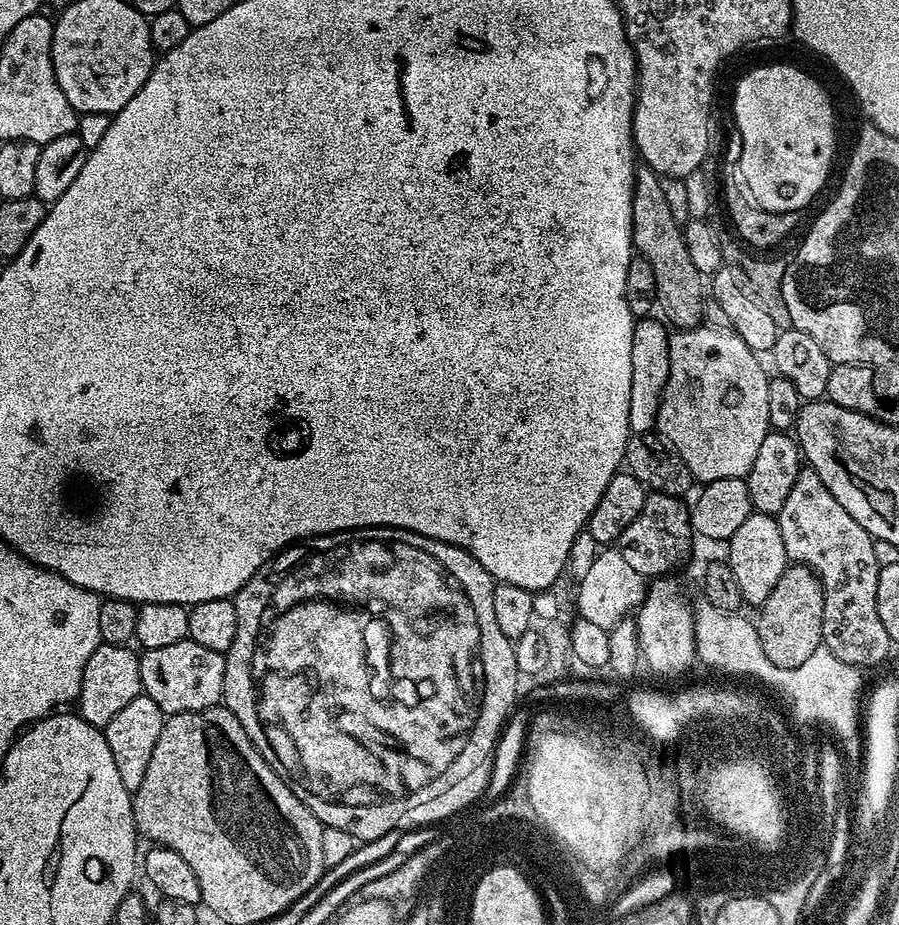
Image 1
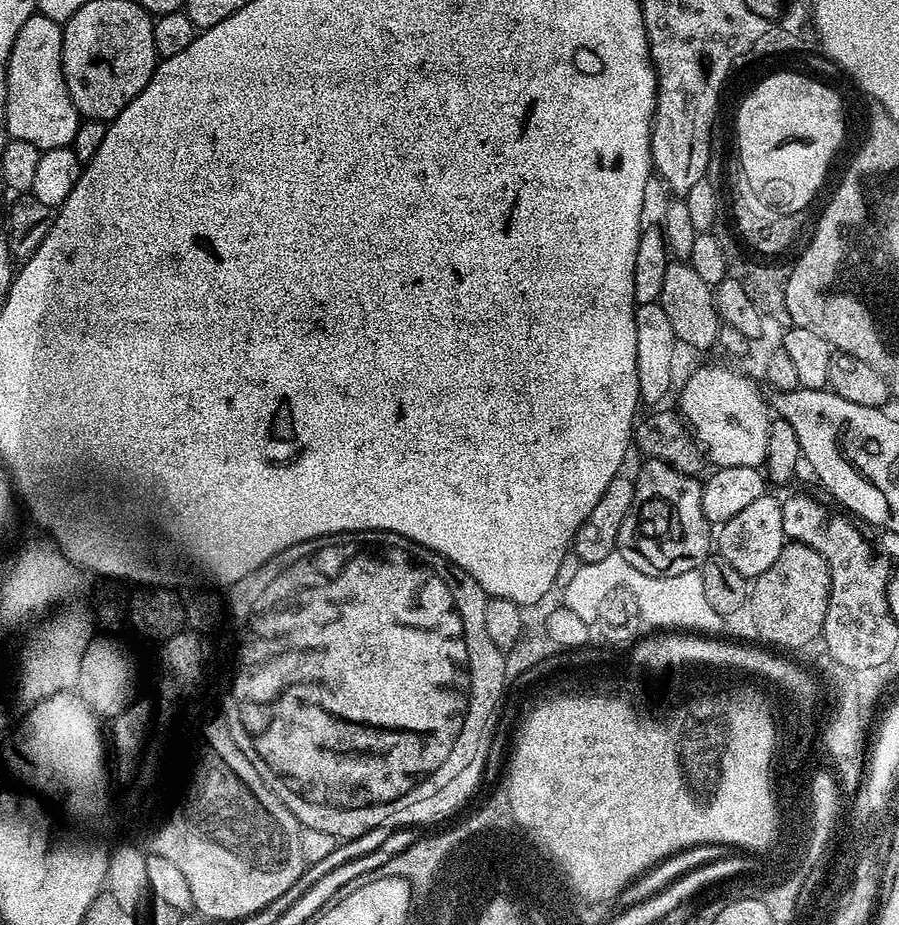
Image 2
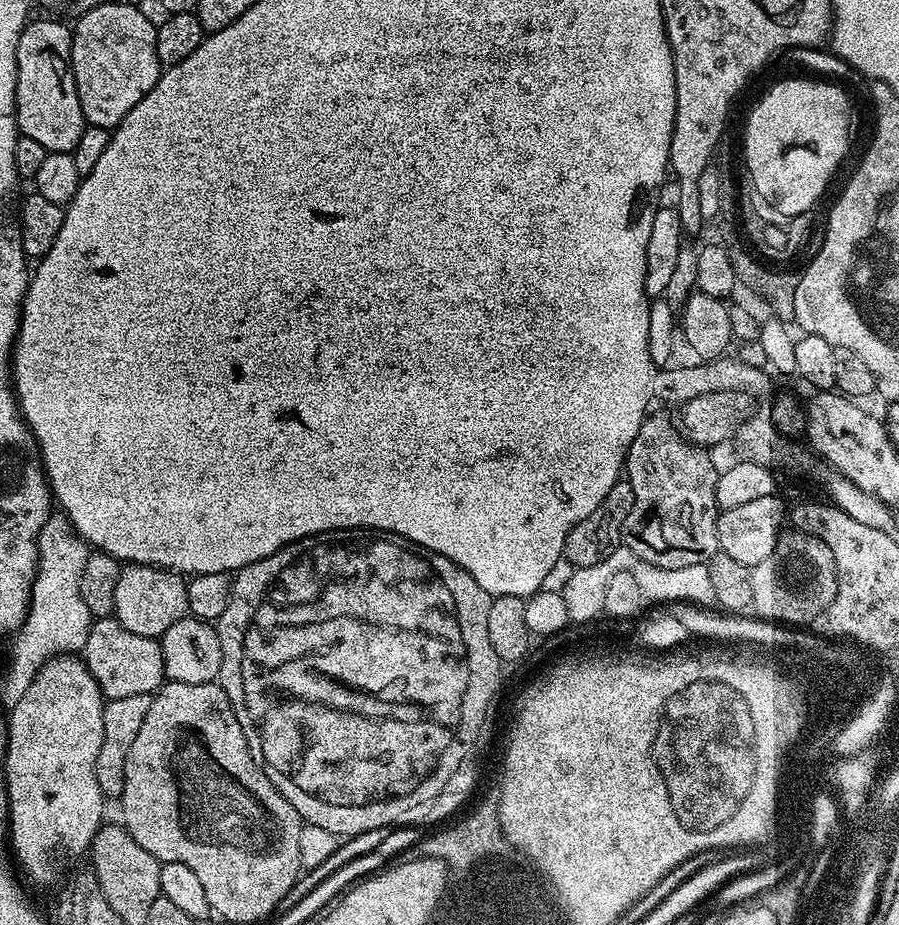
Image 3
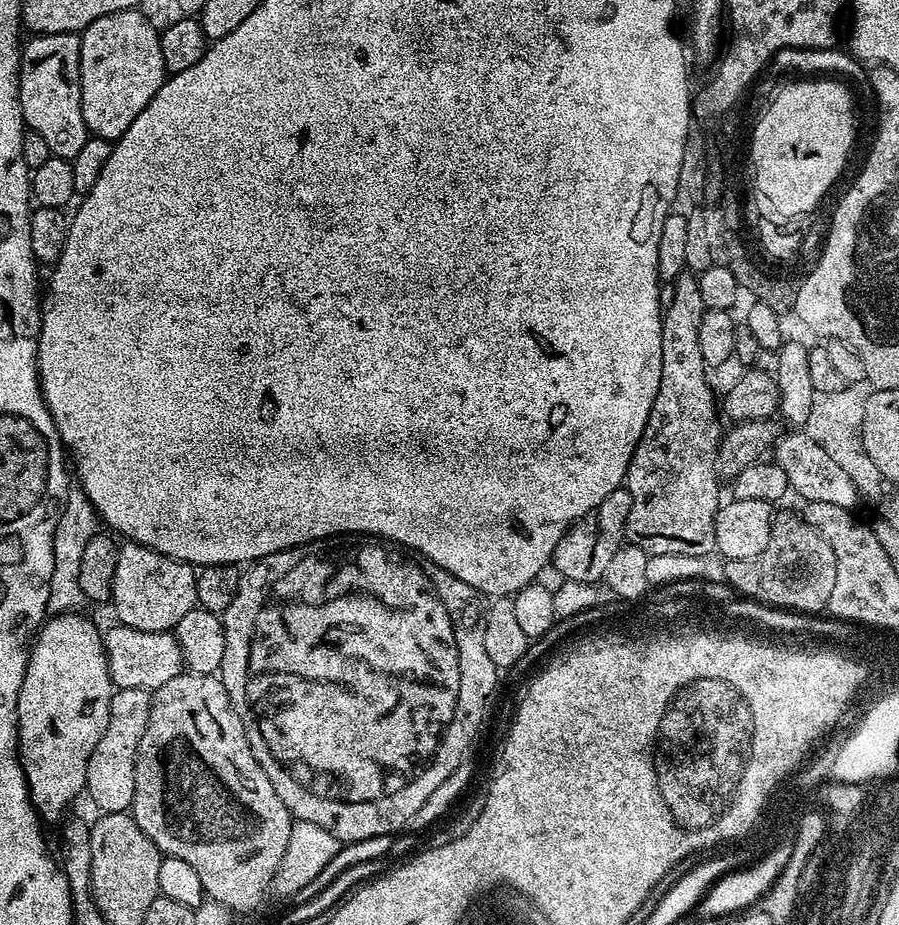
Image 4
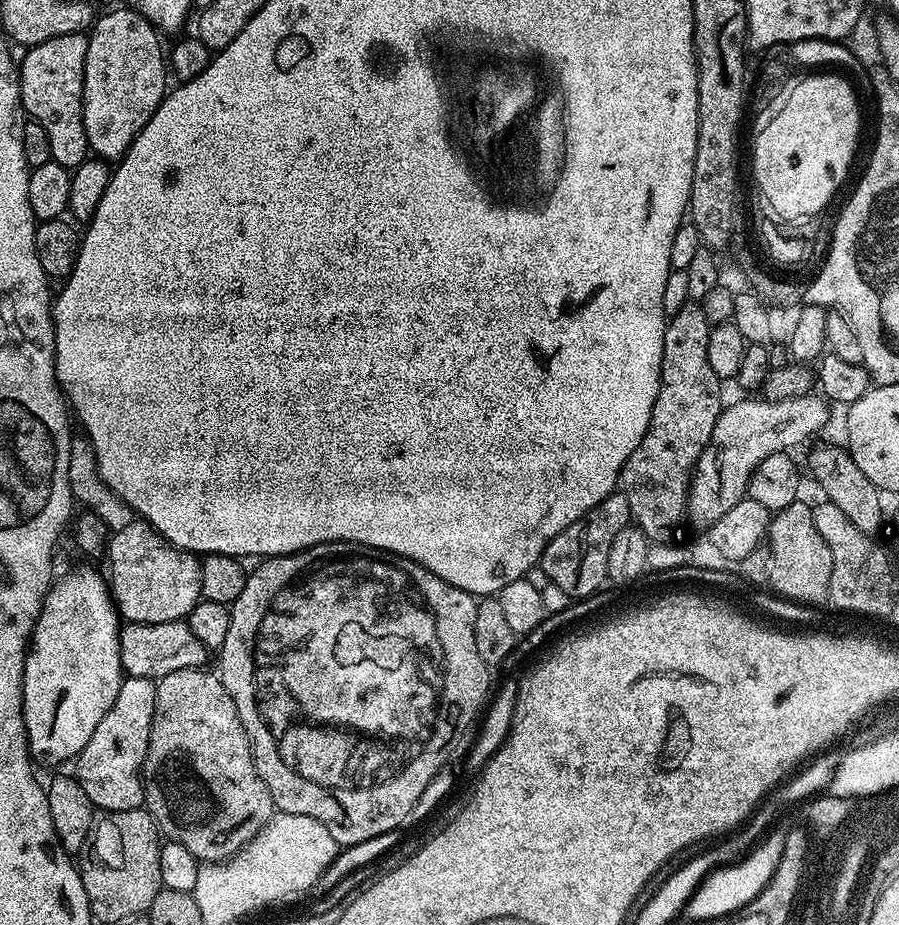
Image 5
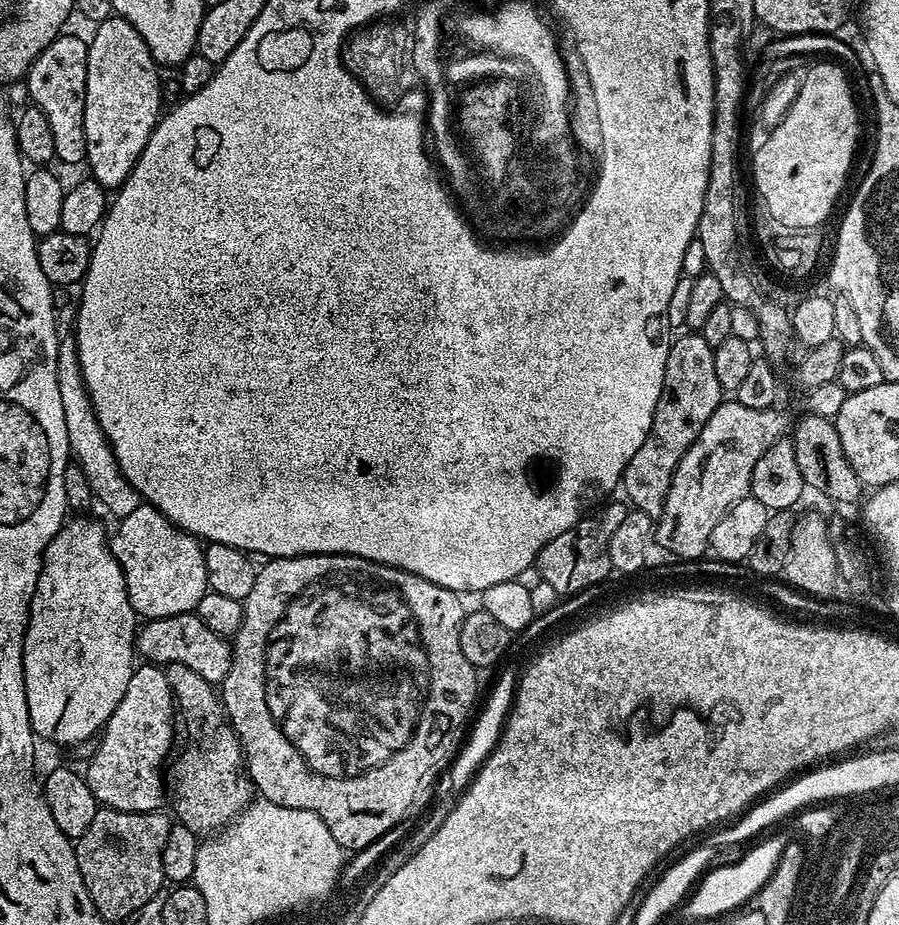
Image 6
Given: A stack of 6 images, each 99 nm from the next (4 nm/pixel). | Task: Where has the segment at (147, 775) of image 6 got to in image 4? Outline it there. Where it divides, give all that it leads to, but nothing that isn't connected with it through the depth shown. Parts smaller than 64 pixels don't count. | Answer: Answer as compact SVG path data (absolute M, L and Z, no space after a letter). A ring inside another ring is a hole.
M116 688L113 691L106 734L102 734L102 738L98 738L98 746L94 746L94 750L90 754L90 762L86 766L86 782L84 783L86 796L92 799L94 807L100 808L101 813L128 812L131 809L134 798L136 755L142 734L145 733L149 721L152 695L152 692L146 690L130 690L129 688Z

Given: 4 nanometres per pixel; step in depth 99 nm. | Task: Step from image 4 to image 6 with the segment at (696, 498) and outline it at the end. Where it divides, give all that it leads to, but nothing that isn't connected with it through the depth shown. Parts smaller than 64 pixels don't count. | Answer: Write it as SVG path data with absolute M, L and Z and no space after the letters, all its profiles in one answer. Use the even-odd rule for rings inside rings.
M703 334L688 335L692 336L677 335L672 341L650 434L646 434L646 442L642 442L634 458L630 458L622 477L622 492L628 495L627 503L653 518L659 517L682 454L690 450L694 438L702 434L702 426L706 426L710 414L714 414L722 402L718 378L714 374L713 348Z

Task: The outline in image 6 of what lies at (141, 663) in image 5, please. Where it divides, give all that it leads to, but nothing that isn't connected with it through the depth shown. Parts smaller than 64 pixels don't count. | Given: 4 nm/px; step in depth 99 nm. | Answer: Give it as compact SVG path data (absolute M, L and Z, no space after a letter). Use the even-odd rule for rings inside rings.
M195 612L147 621L136 633L136 646L139 655L144 656L145 661L157 666L182 663L215 686L223 684L226 674L230 674L231 643L225 637L216 634L214 630L210 630L210 626L206 626L206 622L202 622L202 618Z

